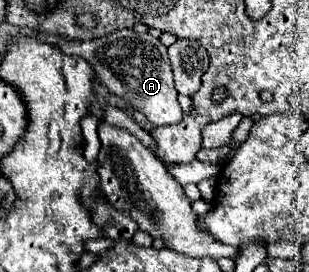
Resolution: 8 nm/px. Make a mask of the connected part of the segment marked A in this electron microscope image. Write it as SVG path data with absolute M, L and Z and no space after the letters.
M125 28L97 40L57 42L55 46L69 56L85 58L93 68L95 80L115 96L123 98L133 110L139 110L153 126L171 126L183 120L183 112L177 102L177 90L173 84L171 62L167 58L167 48L159 42L159 38L147 32L139 34L131 28Z

